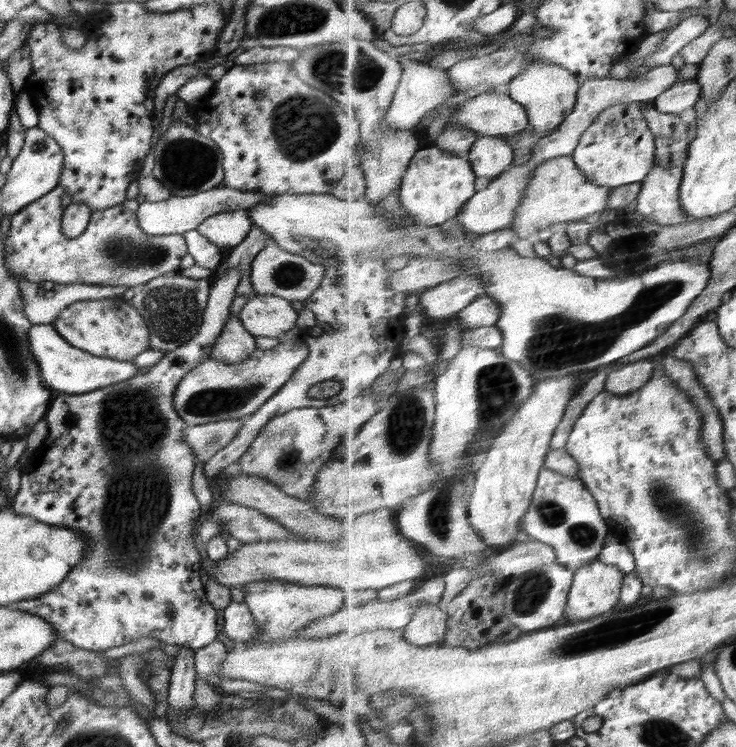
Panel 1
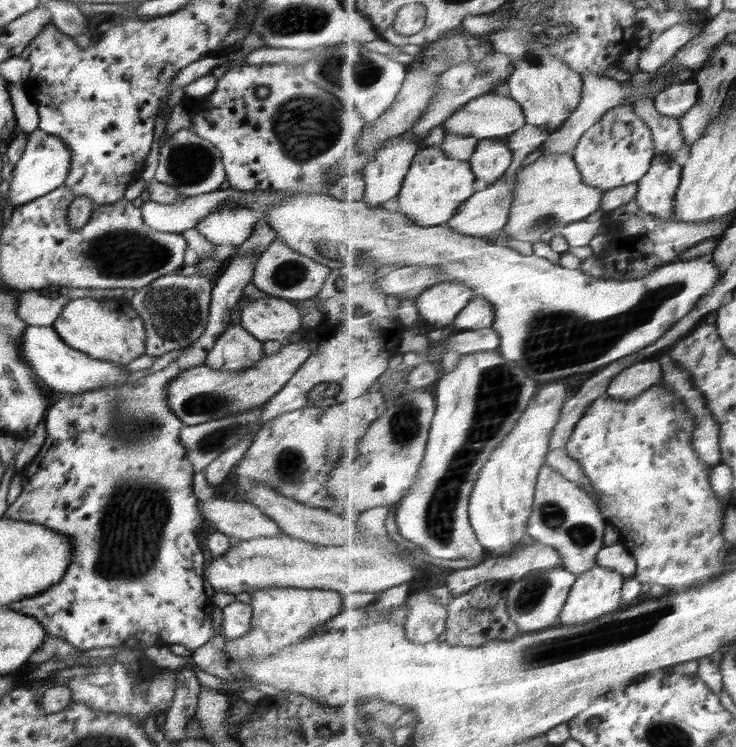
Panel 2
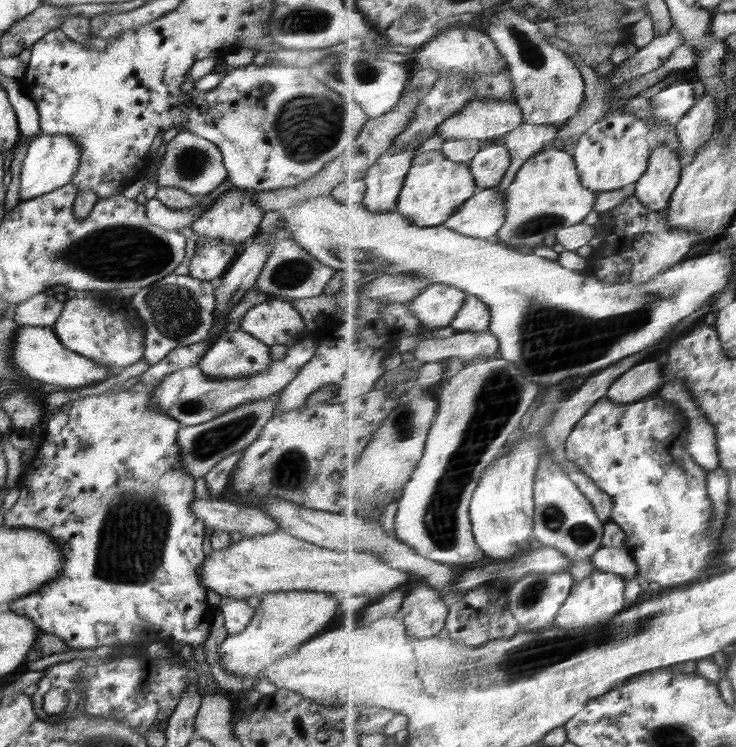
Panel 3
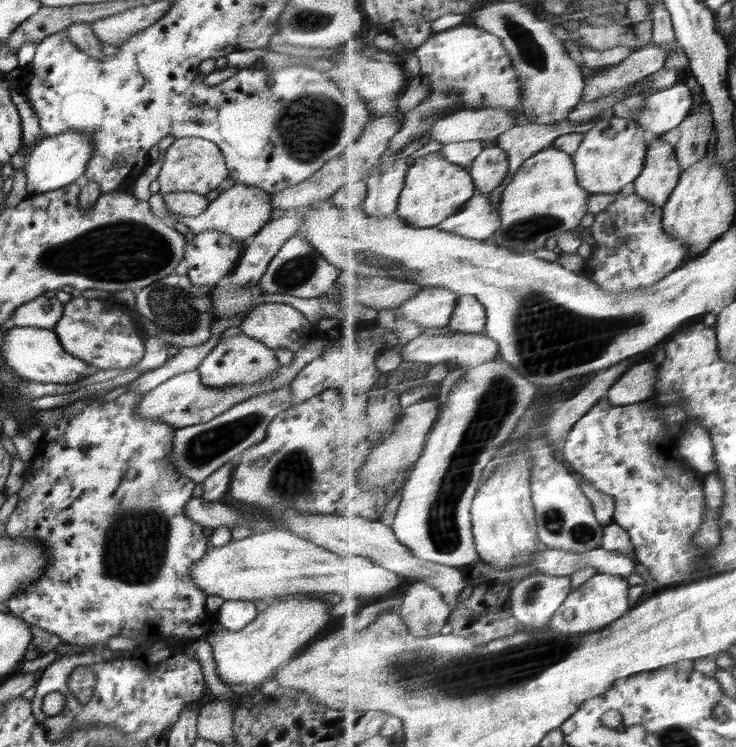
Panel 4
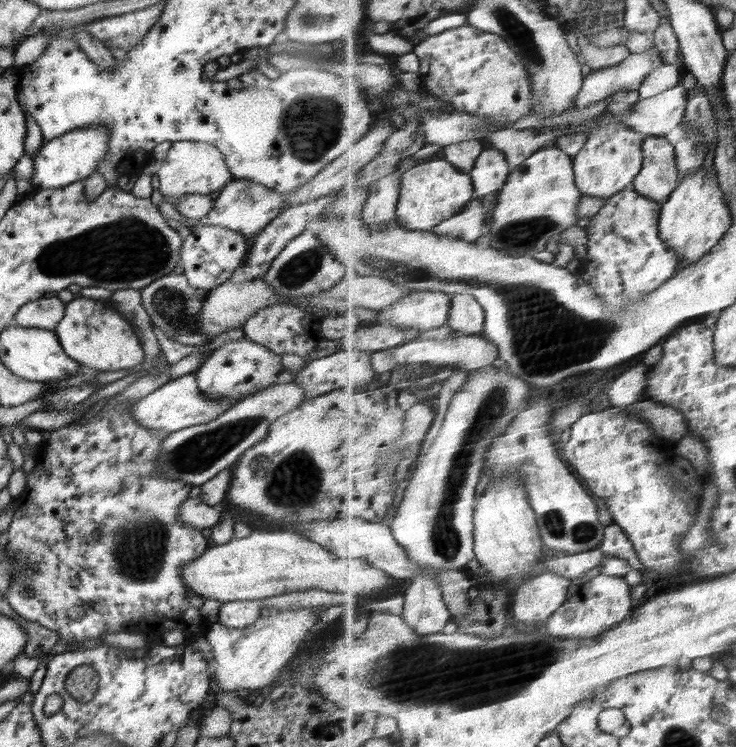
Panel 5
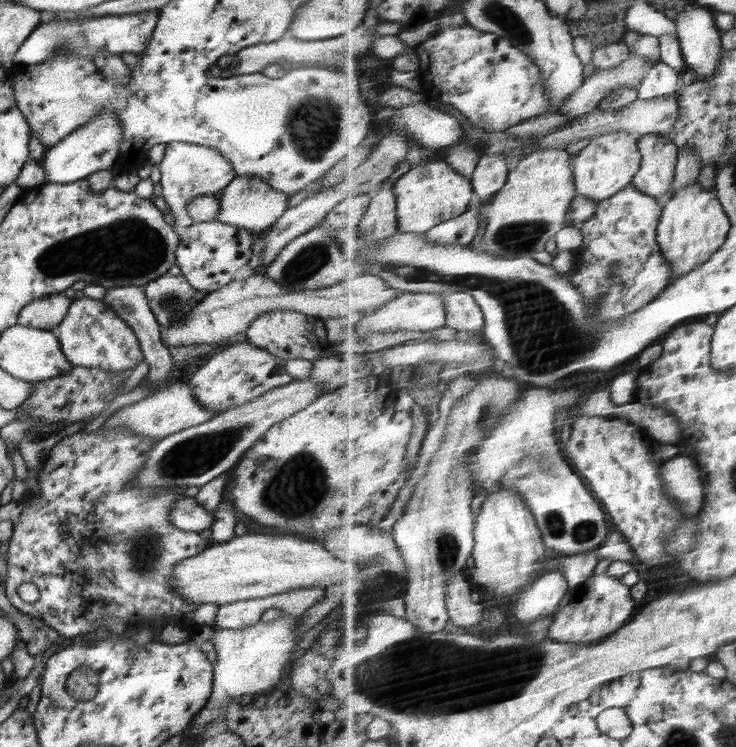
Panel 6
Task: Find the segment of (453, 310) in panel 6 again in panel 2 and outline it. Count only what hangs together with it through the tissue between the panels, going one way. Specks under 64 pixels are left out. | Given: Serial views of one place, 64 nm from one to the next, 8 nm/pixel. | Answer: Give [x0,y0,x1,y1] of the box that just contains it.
[453,295,496,331]

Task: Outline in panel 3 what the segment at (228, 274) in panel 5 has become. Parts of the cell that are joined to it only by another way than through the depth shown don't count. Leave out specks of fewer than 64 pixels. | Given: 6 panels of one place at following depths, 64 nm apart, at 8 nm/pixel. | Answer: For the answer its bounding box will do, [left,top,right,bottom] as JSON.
[186,235,238,281]

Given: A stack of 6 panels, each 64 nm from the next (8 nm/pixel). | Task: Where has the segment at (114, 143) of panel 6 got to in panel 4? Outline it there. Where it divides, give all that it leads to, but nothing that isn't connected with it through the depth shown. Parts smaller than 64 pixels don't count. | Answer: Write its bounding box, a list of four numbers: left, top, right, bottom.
[26,132,94,196]

